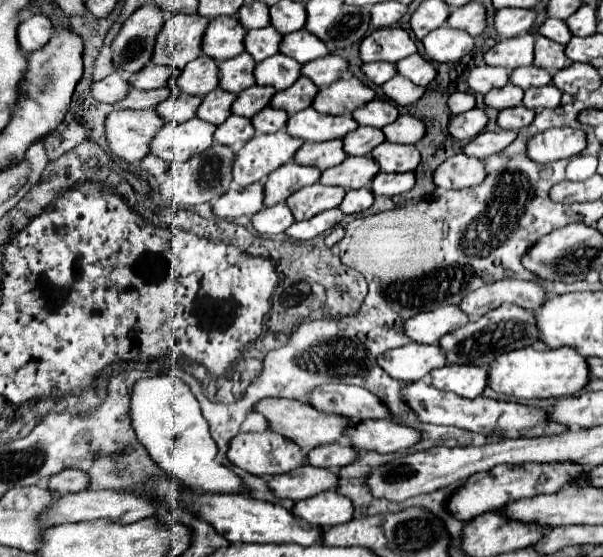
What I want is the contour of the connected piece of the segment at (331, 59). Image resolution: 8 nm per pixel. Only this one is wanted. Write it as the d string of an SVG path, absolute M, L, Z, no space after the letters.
M327 55L303 65L303 77L311 79L317 87L327 87L337 81L347 69L347 61L337 55Z

